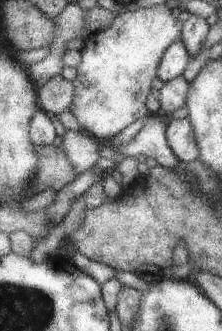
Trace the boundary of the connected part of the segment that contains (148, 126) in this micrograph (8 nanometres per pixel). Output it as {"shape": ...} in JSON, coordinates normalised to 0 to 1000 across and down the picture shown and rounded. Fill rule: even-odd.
{"shape":[[[676,344],[649,381],[572,438],[532,447],[509,444],[505,453],[599,474],[649,465],[662,477],[698,477],[721,502],[739,498],[766,514],[788,511],[802,483],[748,429],[743,399],[752,381],[757,375],[730,350]]]}

